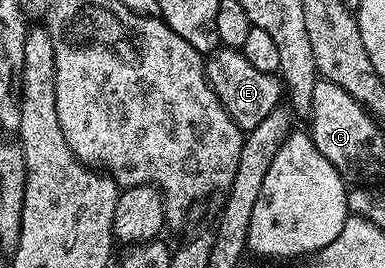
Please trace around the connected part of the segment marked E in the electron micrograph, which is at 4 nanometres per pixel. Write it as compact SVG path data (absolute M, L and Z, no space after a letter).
M219 47L205 58L206 78L212 91L220 99L222 106L232 115L232 119L244 131L259 125L274 109L279 108L284 97L284 85L275 74L256 71L241 51Z

